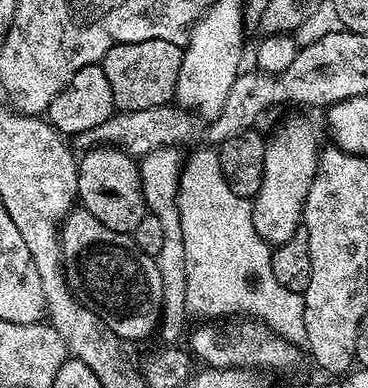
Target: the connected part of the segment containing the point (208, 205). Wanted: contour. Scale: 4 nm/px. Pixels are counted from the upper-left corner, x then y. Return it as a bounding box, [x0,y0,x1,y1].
[177,149,306,343]

